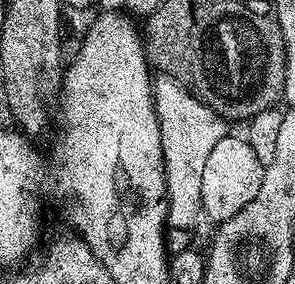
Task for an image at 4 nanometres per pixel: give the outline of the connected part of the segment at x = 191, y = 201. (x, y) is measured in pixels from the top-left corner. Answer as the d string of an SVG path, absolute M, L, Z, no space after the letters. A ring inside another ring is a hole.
M156 76L153 81L155 114L161 131L163 166L167 184L167 223L172 230L191 229L203 213L201 178L213 147L229 136L229 122L213 107L198 101L190 91L171 77Z

